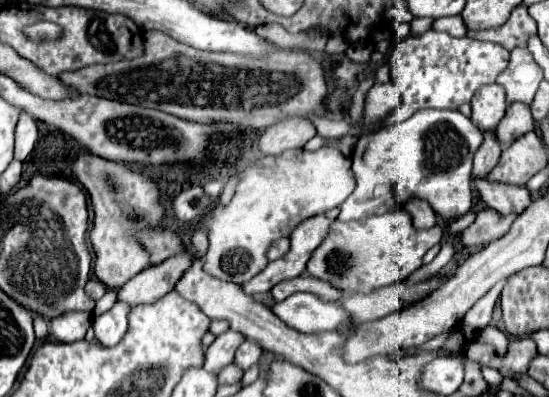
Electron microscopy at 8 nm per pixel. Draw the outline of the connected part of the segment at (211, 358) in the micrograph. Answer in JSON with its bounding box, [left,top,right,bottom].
[204,330,244,374]

